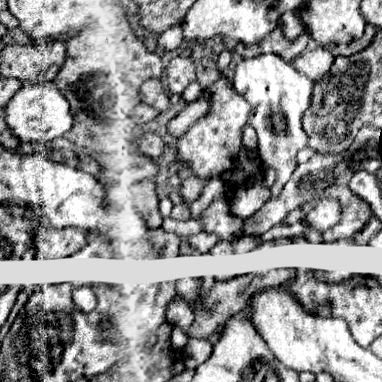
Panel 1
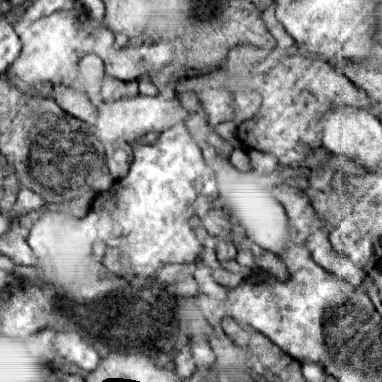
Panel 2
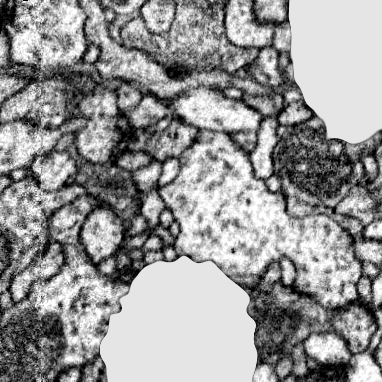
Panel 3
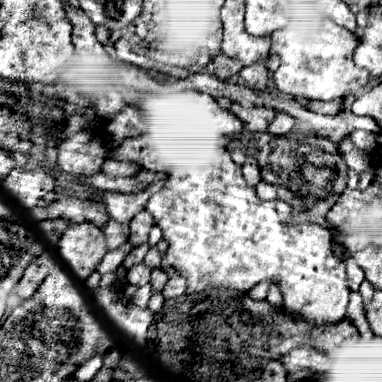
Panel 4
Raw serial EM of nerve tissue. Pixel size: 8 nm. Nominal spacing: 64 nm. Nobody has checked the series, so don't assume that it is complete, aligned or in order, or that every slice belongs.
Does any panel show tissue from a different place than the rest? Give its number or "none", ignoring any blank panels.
none

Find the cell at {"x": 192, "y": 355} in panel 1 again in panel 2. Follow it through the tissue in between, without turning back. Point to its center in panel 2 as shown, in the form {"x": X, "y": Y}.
{"x": 184, "y": 370}

